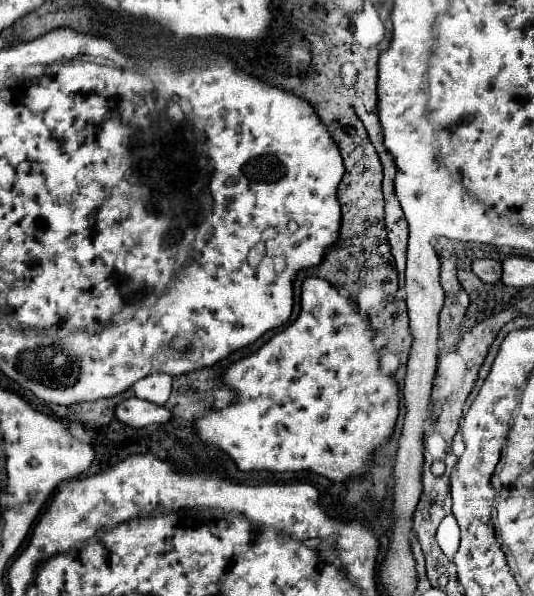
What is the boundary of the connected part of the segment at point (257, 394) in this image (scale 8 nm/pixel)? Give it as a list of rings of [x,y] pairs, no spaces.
[[[309,277],[303,283],[303,293],[301,293],[301,313],[293,325],[289,325],[285,331],[277,333],[271,341],[267,341],[259,351],[247,355],[245,359],[233,363],[225,373],[223,373],[223,383],[229,385],[233,391],[237,391],[237,401],[231,407],[217,409],[201,419],[197,419],[195,429],[199,437],[207,445],[215,445],[221,451],[225,451],[241,471],[313,471],[319,475],[325,475],[331,481],[345,481],[351,475],[361,475],[369,469],[369,461],[373,455],[373,449],[377,449],[393,431],[397,413],[399,413],[399,395],[397,395],[397,383],[393,377],[381,373],[379,367],[379,355],[377,347],[373,345],[373,337],[369,335],[369,327],[365,319],[353,309],[353,303],[339,295],[339,291],[333,285],[327,285],[327,281],[319,281],[319,277]]]

